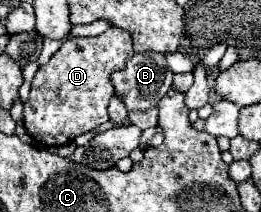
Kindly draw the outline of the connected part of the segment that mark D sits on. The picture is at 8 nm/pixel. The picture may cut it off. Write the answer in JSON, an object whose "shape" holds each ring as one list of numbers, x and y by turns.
{"shape":[[110,27,98,37,66,39,52,59,34,75,28,101,24,103,24,127,28,135,46,147,60,147,106,123,110,119,108,101,114,93,110,73,123,69,132,55,132,37,118,27]]}

